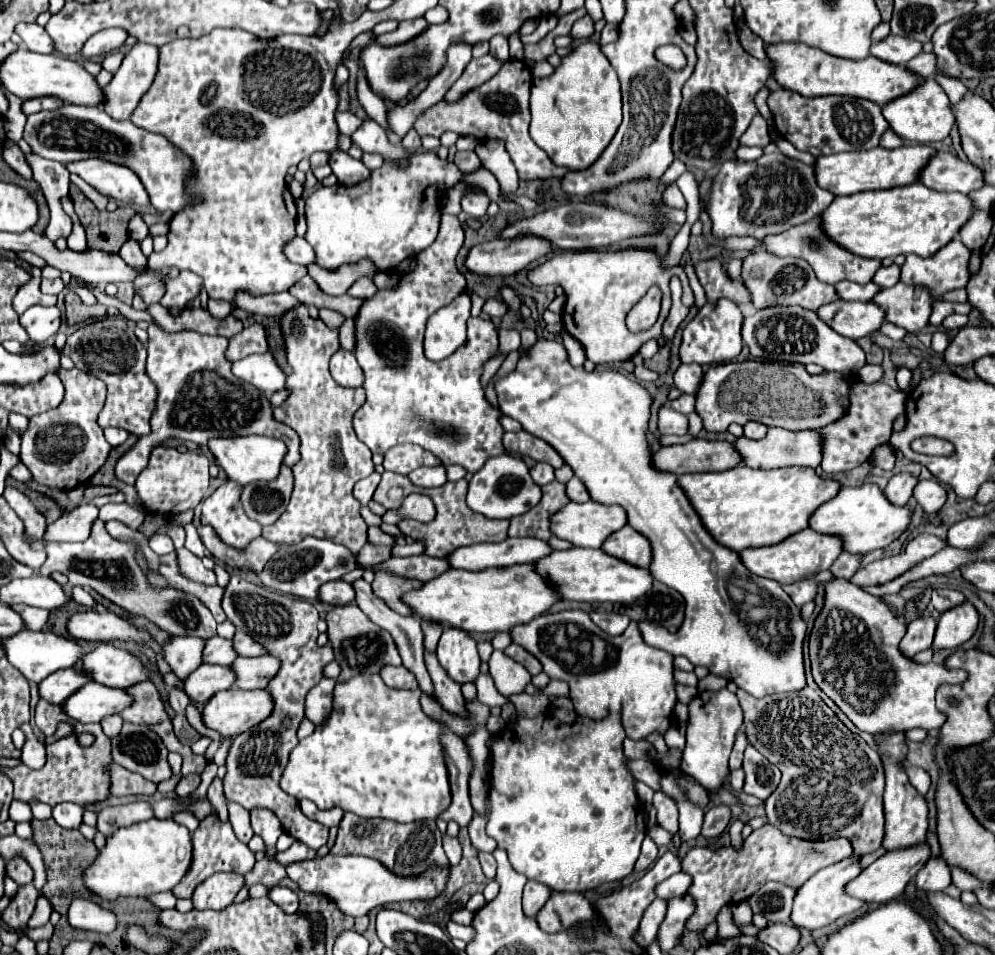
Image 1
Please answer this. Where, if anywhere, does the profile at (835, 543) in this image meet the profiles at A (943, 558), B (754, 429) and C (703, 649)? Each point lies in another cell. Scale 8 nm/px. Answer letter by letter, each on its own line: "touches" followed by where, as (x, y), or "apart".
A: apart
B: apart
C: touches (757, 574)

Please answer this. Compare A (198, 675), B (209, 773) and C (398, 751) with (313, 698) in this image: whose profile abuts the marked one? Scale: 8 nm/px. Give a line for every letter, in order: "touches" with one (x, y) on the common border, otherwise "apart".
A: apart
B: apart
C: touches (331, 708)

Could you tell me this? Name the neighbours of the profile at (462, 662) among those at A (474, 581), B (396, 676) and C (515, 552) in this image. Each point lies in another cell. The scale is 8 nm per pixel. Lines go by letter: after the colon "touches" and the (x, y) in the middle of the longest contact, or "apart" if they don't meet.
A: touches (459, 629)
B: apart
C: apart

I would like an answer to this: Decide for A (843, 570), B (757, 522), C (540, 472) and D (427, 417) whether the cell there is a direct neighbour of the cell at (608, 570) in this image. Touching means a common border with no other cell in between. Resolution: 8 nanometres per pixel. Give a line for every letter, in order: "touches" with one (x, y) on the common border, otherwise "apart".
A: apart
B: apart
C: apart
D: apart

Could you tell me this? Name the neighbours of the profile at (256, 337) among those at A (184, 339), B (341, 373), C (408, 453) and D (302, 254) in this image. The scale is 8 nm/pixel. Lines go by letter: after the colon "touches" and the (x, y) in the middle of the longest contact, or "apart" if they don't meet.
A: touches (226, 351)
B: apart
C: apart
D: apart

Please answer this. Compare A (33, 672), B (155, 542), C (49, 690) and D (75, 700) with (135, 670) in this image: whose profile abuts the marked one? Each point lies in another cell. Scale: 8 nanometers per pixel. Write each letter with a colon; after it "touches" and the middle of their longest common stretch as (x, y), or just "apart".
A: touches (79, 660)
B: apart
C: touches (85, 672)
D: touches (109, 686)

